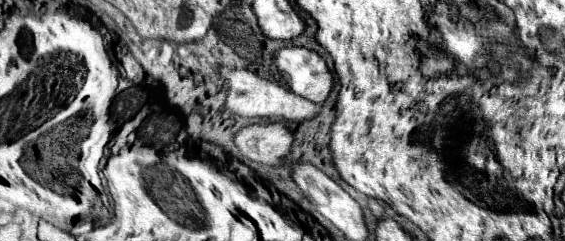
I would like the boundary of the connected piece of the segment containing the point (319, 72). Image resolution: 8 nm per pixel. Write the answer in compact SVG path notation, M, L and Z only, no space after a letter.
M282 47L274 53L274 65L286 85L312 103L322 103L332 91L332 73L314 51L304 47Z

